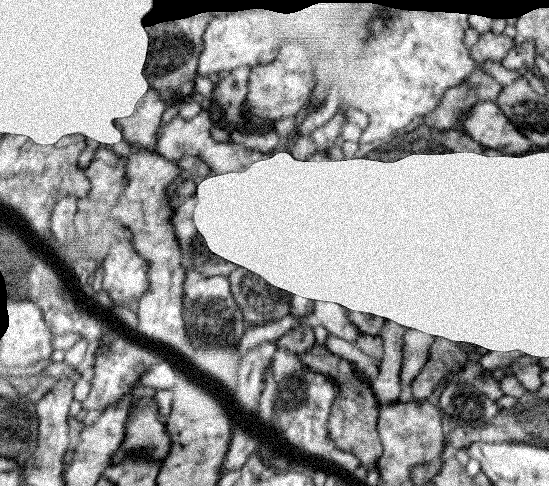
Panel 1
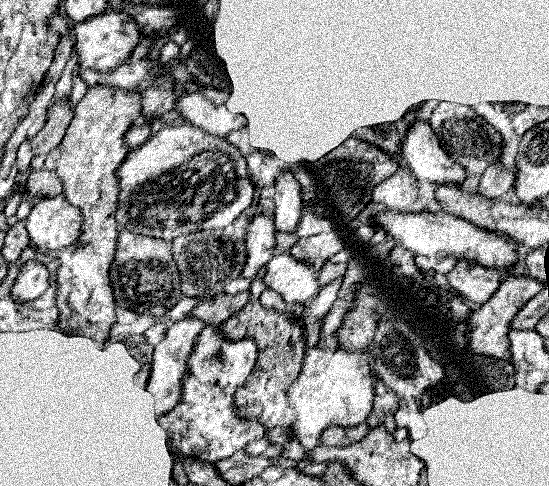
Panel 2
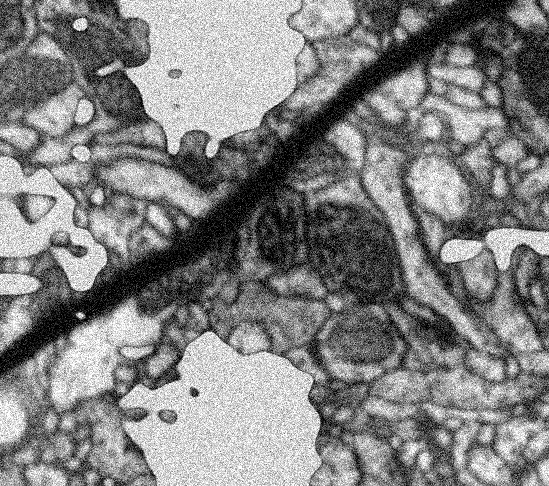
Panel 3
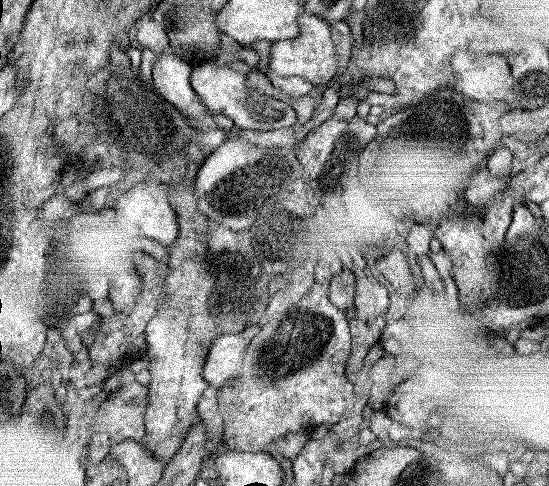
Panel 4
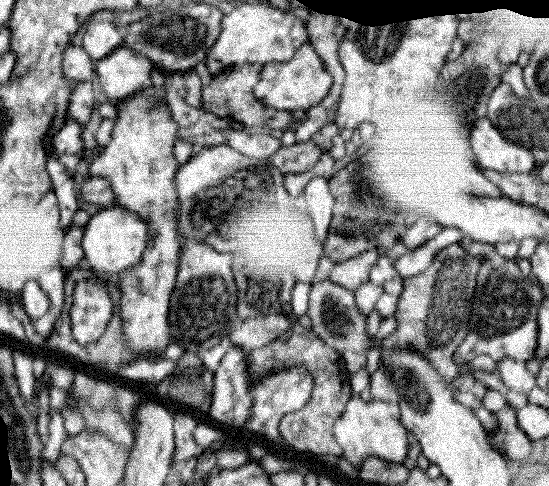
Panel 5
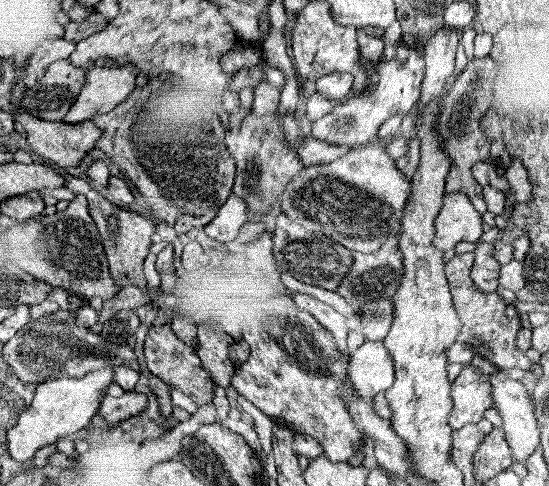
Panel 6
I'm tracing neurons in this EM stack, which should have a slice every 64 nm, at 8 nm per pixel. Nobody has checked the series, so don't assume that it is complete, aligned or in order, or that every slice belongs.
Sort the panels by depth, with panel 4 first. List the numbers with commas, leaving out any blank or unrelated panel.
4, 6, 1, 2, 5, 3

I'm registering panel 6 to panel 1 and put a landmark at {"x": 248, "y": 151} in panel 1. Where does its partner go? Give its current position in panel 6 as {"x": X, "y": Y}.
{"x": 339, "y": 115}

